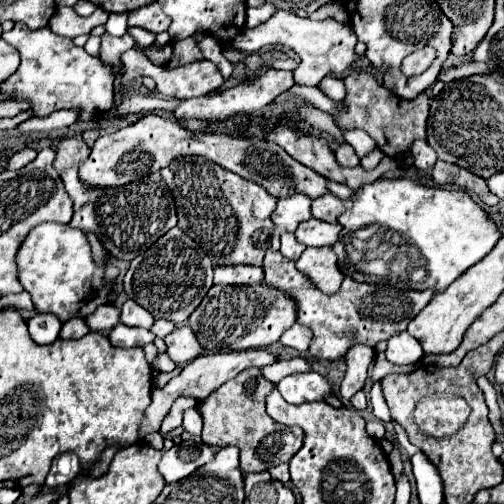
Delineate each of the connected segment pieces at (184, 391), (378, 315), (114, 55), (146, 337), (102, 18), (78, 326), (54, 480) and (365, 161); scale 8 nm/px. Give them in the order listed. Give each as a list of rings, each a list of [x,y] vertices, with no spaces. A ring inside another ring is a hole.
[[[259,348],[259,350],[243,350],[243,352],[207,352],[199,358],[195,358],[193,362],[189,362],[187,366],[183,366],[181,374],[175,376],[173,380],[169,380],[163,388],[155,388],[153,390],[153,402],[149,404],[149,408],[145,410],[145,416],[141,420],[141,426],[139,426],[139,440],[143,440],[147,434],[151,432],[157,432],[163,418],[167,416],[167,412],[171,410],[173,402],[179,398],[179,396],[195,396],[199,402],[205,400],[205,396],[209,396],[211,392],[215,392],[219,386],[223,386],[227,380],[235,378],[241,370],[245,368],[259,368],[259,366],[267,366],[267,364],[273,364],[277,362],[277,354],[265,350],[265,348]]]
[[[271,248],[265,252],[263,260],[263,272],[265,282],[275,284],[277,288],[291,292],[297,300],[299,318],[297,322],[303,326],[309,326],[313,330],[313,340],[309,346],[311,356],[323,358],[323,360],[341,360],[349,348],[357,344],[375,346],[379,340],[387,340],[393,332],[405,330],[409,320],[413,320],[433,298],[435,290],[405,290],[389,284],[361,284],[353,278],[345,278],[339,292],[333,296],[325,296],[313,284],[303,276],[293,260],[287,260],[283,254],[273,252]]]
[[[103,34],[103,38],[101,38],[101,60],[105,64],[111,64],[113,68],[117,68],[117,74],[119,74],[121,66],[123,66],[119,56],[125,50],[133,48],[133,46],[137,46],[137,44],[135,44],[135,40],[129,34],[123,34],[121,38],[113,38],[109,34]]]
[[[117,324],[111,332],[109,332],[109,342],[113,346],[119,348],[133,348],[133,346],[145,346],[149,342],[153,342],[153,332],[145,330],[145,328],[129,328],[125,324]]]
[[[57,8],[57,12],[53,14],[53,18],[49,22],[49,28],[55,34],[61,34],[61,36],[67,36],[67,38],[75,38],[79,34],[89,34],[95,26],[105,24],[107,18],[109,18],[109,12],[105,12],[101,8],[97,8],[87,18],[77,16],[73,8]]]
[[[69,320],[69,324],[63,324],[61,332],[59,332],[59,338],[63,340],[69,340],[69,338],[81,338],[85,334],[89,334],[89,326],[85,324],[85,320]]]
[[[65,452],[61,456],[57,456],[51,464],[51,470],[49,470],[49,476],[45,480],[45,486],[47,488],[61,488],[65,486],[77,472],[81,470],[81,464],[79,464],[79,458],[73,454],[73,452]]]
[[[375,148],[375,150],[371,150],[367,156],[361,158],[361,166],[363,166],[365,170],[371,170],[371,168],[375,168],[375,166],[381,162],[383,156],[385,156],[385,154],[383,154],[379,148]]]

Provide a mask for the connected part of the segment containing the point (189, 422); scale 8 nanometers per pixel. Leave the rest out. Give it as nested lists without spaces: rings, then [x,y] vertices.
[[[195,408],[185,410],[185,412],[183,412],[183,426],[185,426],[185,430],[187,430],[189,434],[199,436],[199,434],[201,434],[201,430],[203,430],[203,420],[201,420],[201,414],[199,414]]]

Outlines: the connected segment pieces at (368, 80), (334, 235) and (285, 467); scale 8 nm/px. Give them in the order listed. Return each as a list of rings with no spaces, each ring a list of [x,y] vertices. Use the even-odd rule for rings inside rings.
[[[359,72],[345,78],[347,96],[345,106],[347,112],[339,116],[339,124],[343,128],[363,128],[377,142],[377,146],[389,156],[403,156],[415,138],[425,138],[425,124],[429,116],[429,98],[427,94],[417,96],[417,100],[401,100],[399,96],[389,96],[387,88],[383,88],[375,76]]]
[[[309,218],[307,222],[301,222],[299,228],[295,230],[295,236],[301,244],[305,246],[331,246],[337,242],[341,232],[341,224],[329,224],[329,222],[321,222],[317,218]]]
[[[279,464],[275,468],[269,468],[269,474],[271,474],[273,480],[289,484],[289,464]]]

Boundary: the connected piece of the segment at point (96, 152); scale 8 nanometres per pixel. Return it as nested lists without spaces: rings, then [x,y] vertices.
[[[149,114],[137,120],[133,126],[101,136],[91,148],[89,158],[79,166],[79,180],[85,188],[125,186],[153,172],[159,172],[173,158],[189,156],[189,154],[205,156],[217,162],[219,166],[235,174],[241,174],[245,180],[261,184],[275,198],[289,196],[293,192],[301,192],[309,198],[317,198],[327,192],[327,186],[325,186],[327,180],[323,176],[313,172],[311,168],[305,168],[303,164],[297,164],[287,152],[283,152],[283,148],[279,148],[273,142],[267,142],[257,136],[243,138],[243,136],[229,136],[229,134],[189,132],[179,120],[165,120],[163,116],[157,116],[157,114]]]

